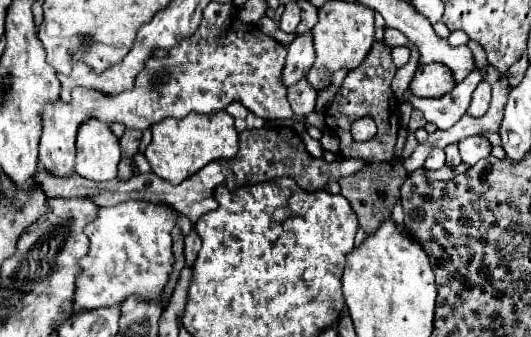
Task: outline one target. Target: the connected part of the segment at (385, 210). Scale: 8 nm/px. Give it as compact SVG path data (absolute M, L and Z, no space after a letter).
M394 159L394 161L386 161L386 163L366 165L362 171L340 179L342 195L350 201L354 213L358 215L360 229L364 229L368 235L378 231L382 221L386 221L392 215L392 207L400 201L400 187L406 177L408 177L408 173L402 167L400 159Z

